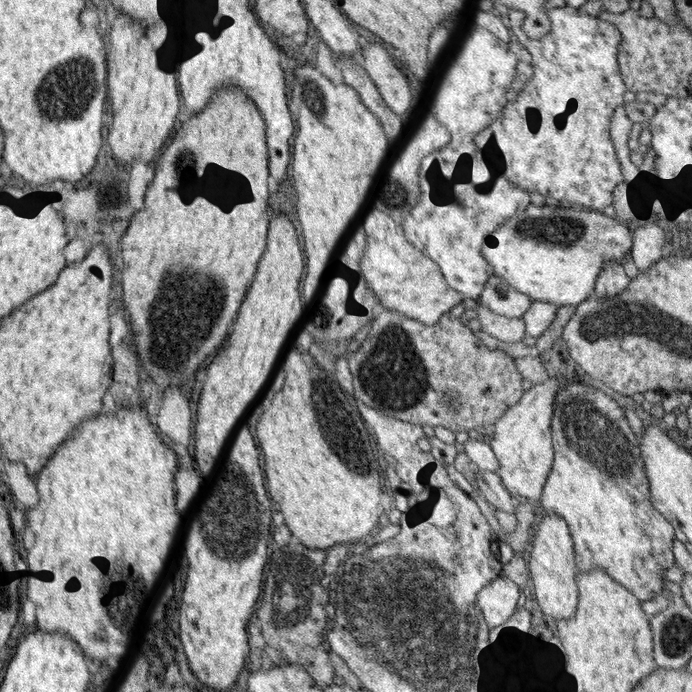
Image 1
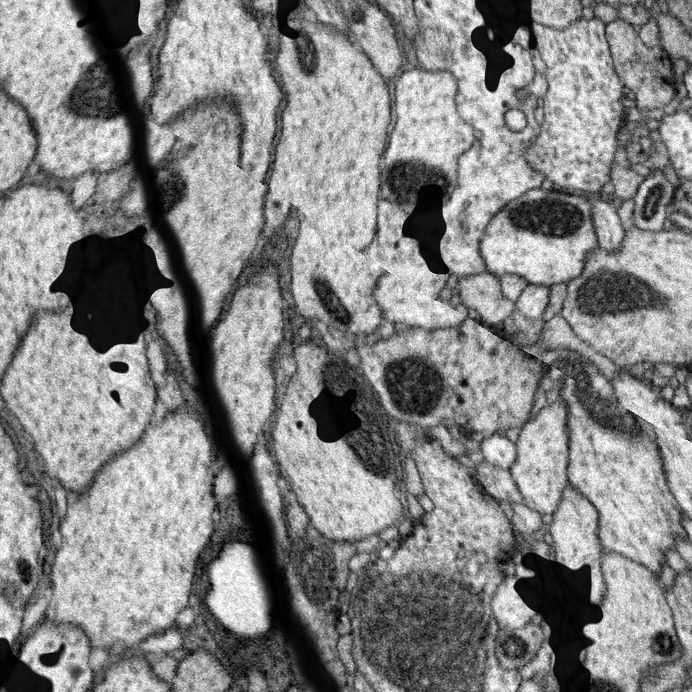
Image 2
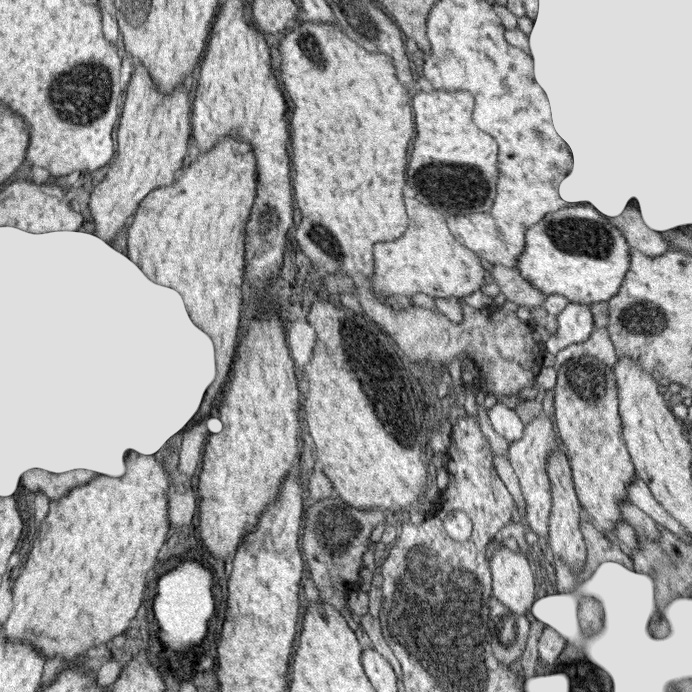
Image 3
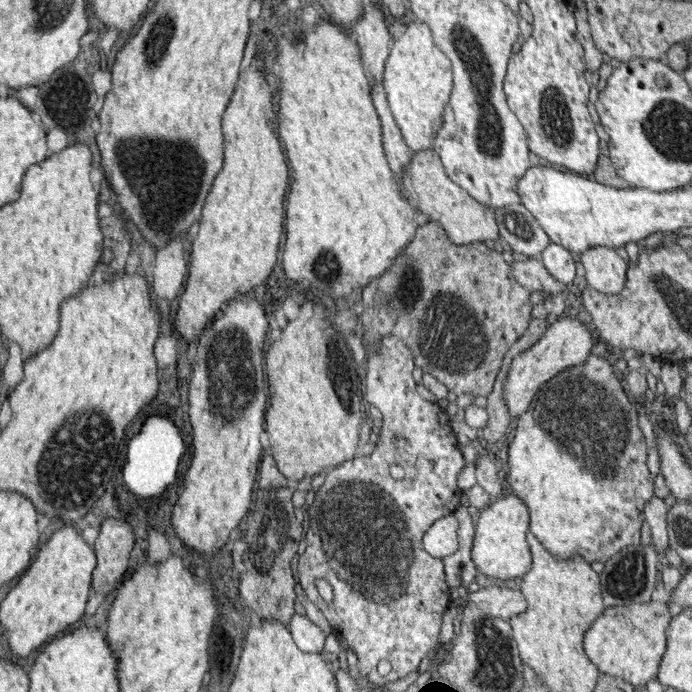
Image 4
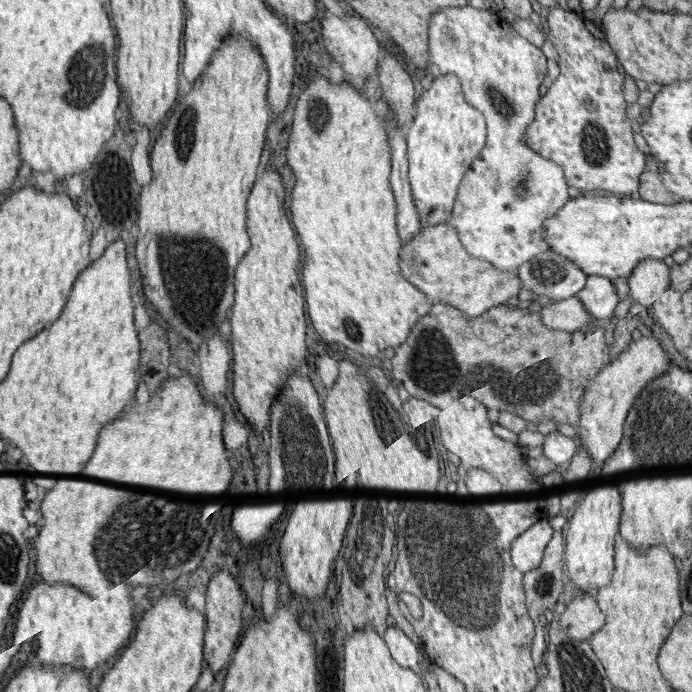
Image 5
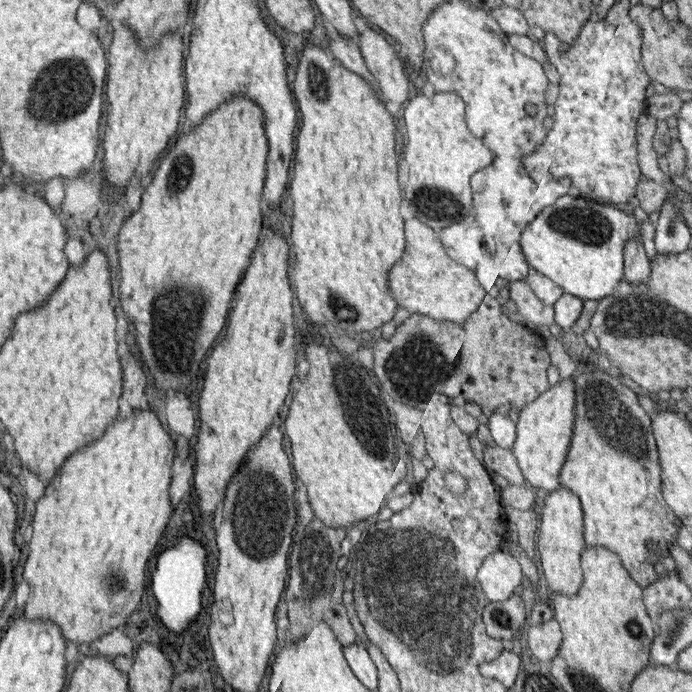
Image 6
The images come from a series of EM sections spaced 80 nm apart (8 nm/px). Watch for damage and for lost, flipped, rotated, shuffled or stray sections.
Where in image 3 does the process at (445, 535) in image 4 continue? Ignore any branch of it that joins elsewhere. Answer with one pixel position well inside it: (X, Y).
(512, 579)

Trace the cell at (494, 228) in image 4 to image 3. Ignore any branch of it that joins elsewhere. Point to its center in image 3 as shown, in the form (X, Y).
(429, 261)

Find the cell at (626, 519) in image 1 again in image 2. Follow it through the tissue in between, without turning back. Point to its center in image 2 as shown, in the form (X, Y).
(615, 459)

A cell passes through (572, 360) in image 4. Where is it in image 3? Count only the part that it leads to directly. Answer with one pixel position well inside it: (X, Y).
(529, 458)

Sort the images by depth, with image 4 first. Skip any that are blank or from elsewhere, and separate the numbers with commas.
4, 5, 1, 6, 2, 3

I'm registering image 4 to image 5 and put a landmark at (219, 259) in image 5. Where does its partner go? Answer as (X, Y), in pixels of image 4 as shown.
(194, 180)

